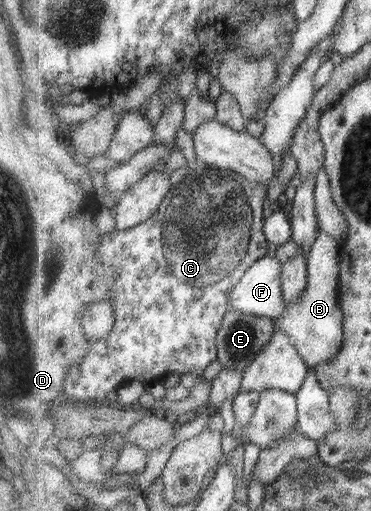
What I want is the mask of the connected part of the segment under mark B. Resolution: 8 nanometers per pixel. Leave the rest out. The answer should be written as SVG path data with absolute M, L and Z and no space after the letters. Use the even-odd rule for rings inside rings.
M319 228L307 256L309 284L297 302L287 302L288 307L279 319L274 320L276 328L285 331L293 340L298 353L306 363L315 367L331 362L341 350L345 330L345 315L341 308L339 273L341 264L341 243L334 236Z

